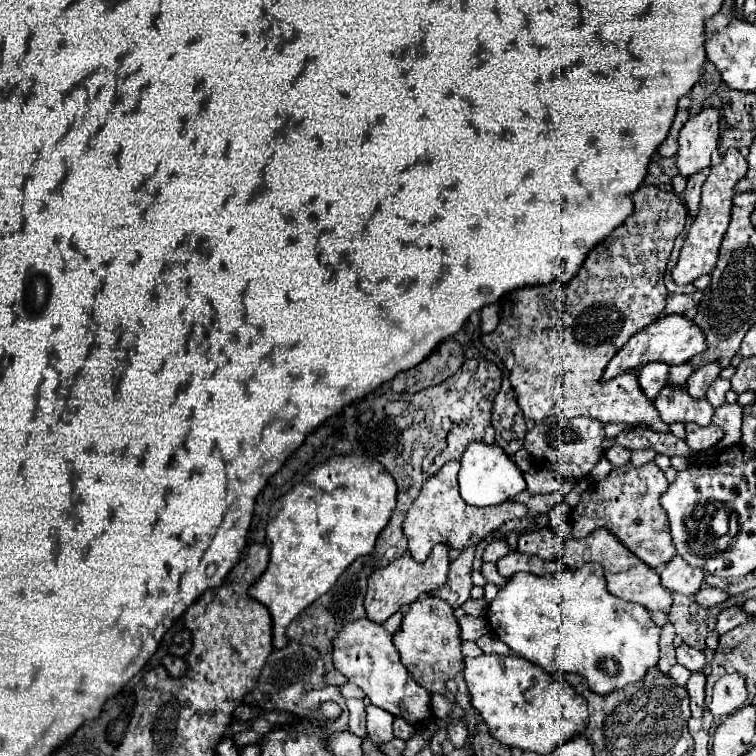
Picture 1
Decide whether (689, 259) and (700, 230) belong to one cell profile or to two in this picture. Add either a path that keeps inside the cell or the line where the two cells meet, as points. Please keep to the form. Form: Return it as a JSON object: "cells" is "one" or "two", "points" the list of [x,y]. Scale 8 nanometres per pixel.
{"cells":"one","points":[[703,245]]}

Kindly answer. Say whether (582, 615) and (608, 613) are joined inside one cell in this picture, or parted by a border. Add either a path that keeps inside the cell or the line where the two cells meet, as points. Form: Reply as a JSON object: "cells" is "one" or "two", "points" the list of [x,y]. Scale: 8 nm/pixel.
{"cells":"one","points":[[591,615]]}

